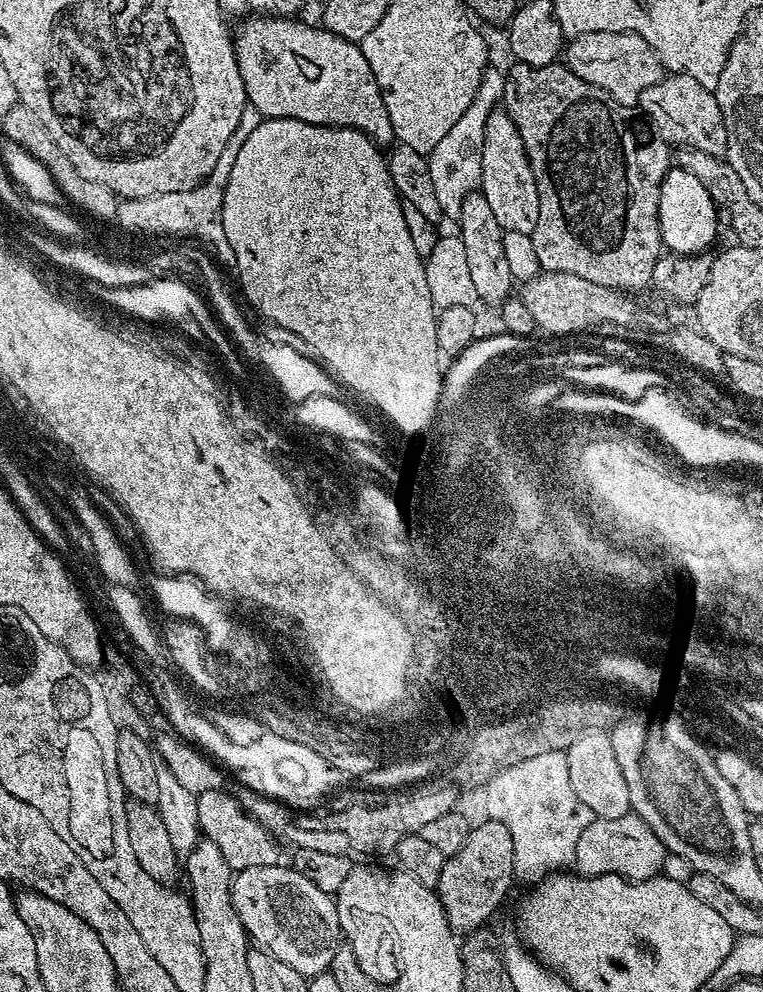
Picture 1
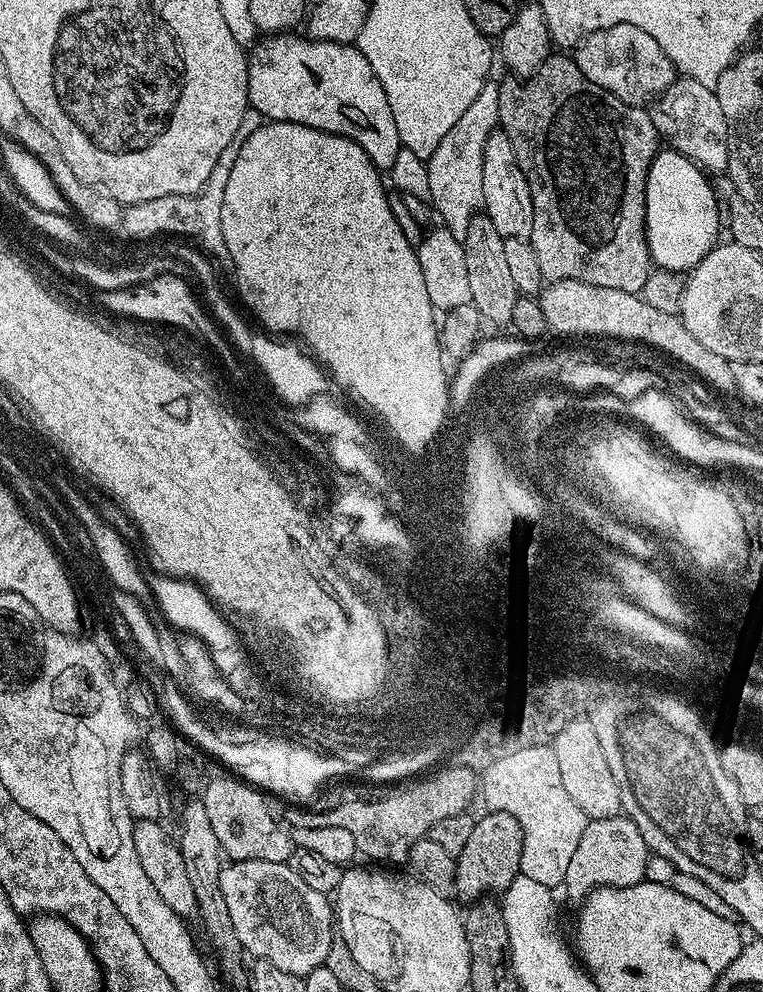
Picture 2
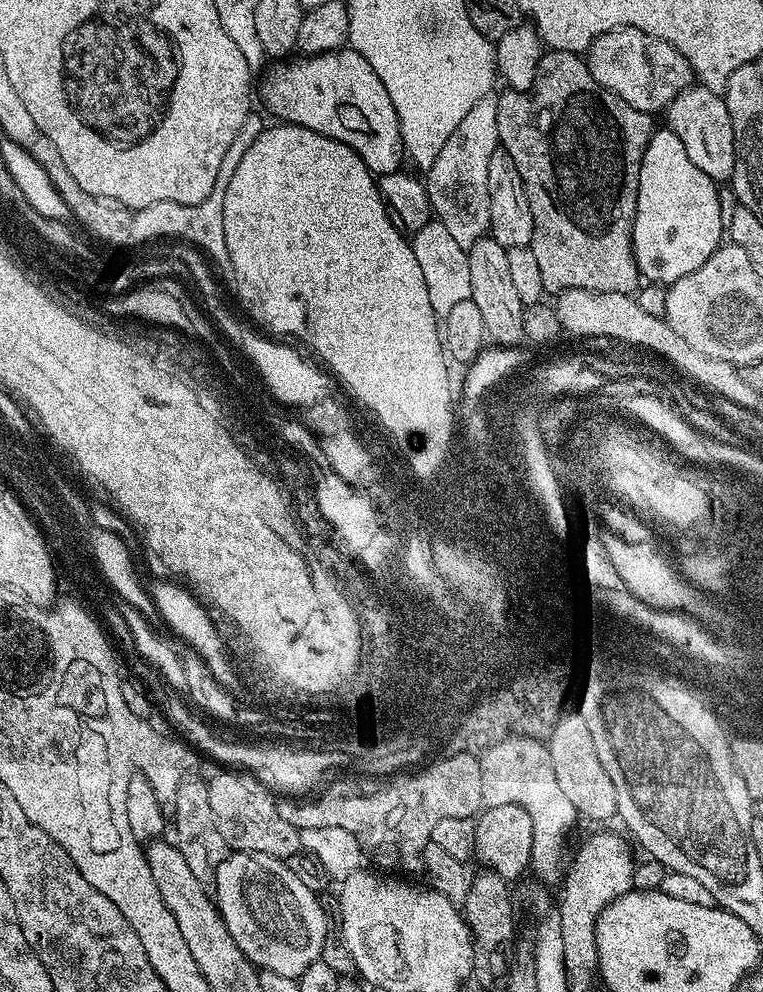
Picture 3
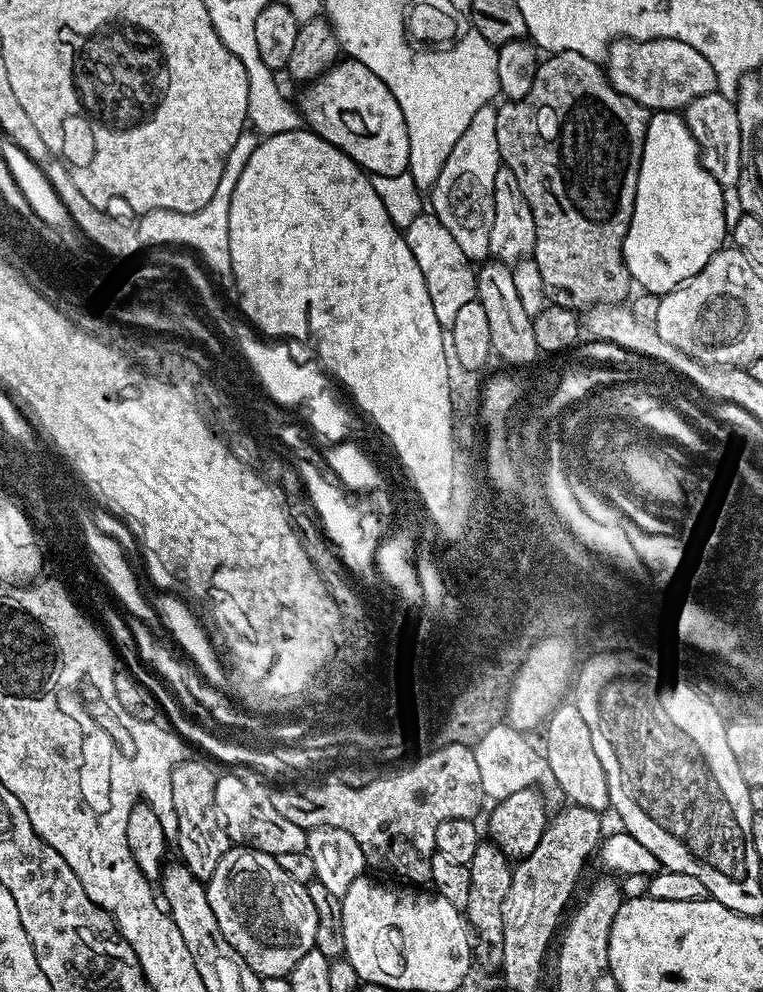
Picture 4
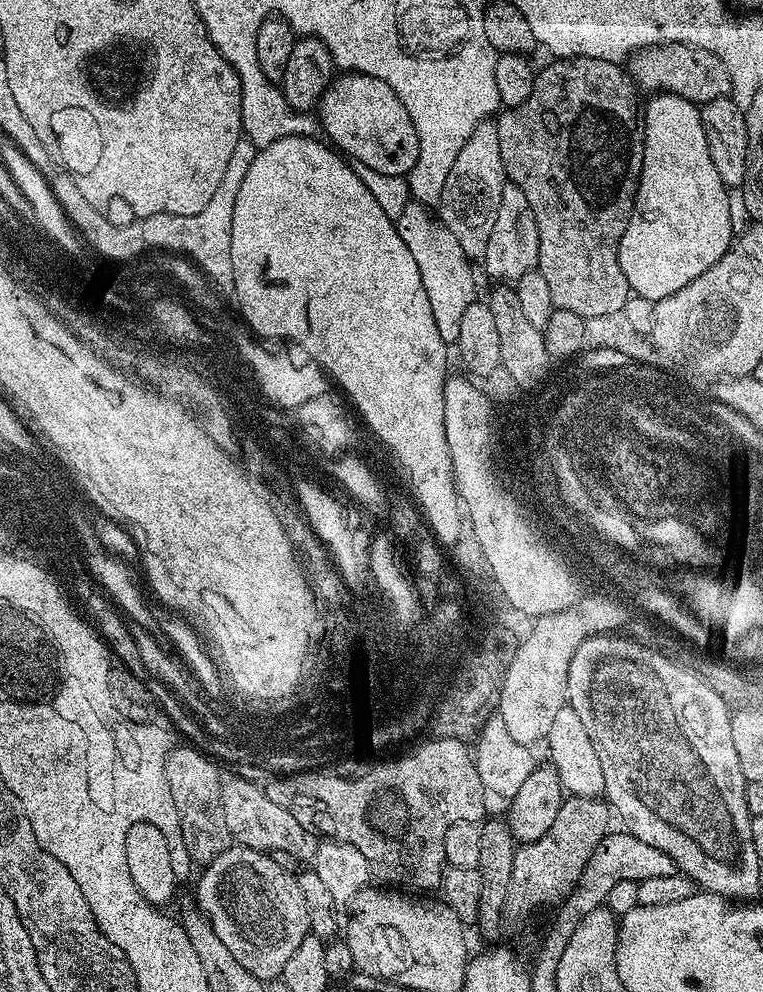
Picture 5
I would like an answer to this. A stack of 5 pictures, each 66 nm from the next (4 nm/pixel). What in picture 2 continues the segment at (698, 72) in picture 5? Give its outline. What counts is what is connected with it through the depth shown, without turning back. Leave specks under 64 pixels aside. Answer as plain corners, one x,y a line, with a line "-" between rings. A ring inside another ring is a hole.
619,23
618,26
592,31
575,47
574,54
582,52
583,76
632,107
649,105
678,78
676,68
658,42
633,23

